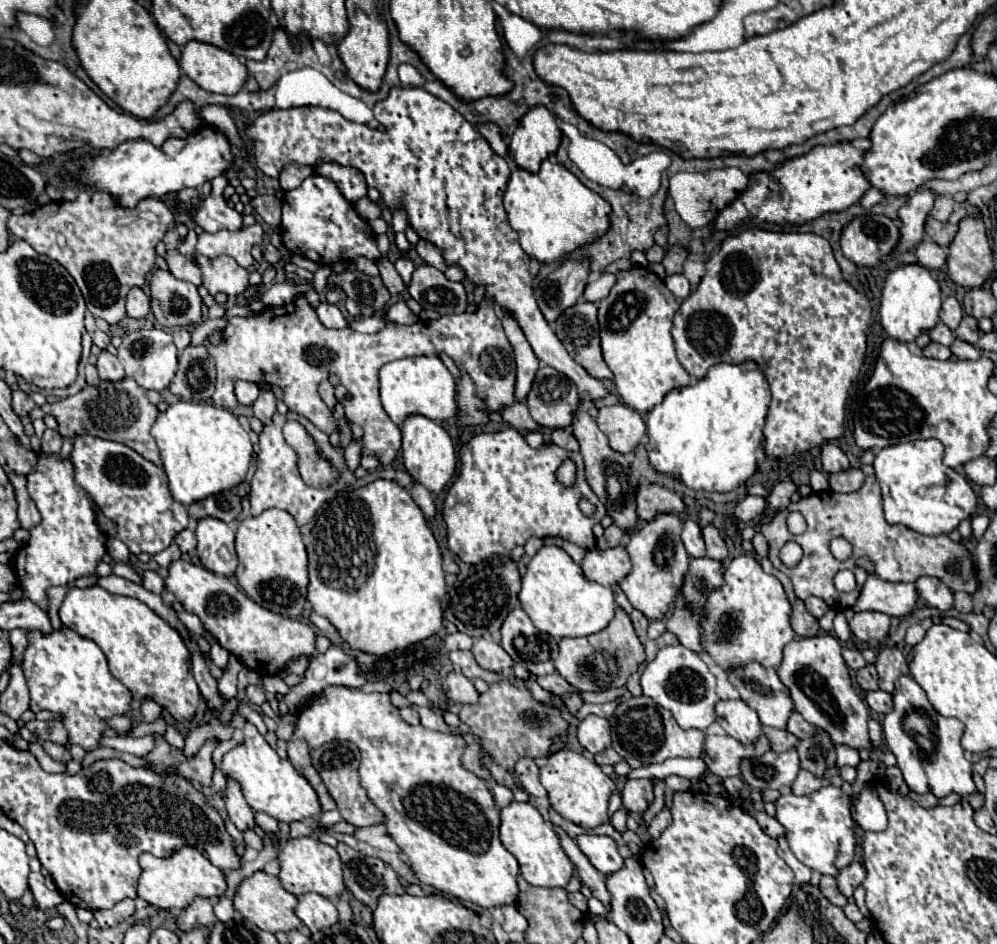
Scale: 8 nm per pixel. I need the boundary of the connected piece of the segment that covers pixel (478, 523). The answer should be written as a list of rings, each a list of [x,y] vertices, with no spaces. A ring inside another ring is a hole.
[[[513,427],[499,433],[475,435],[467,445],[463,445],[461,471],[443,505],[449,549],[465,563],[479,563],[493,555],[509,555],[515,545],[525,545],[529,537],[543,539],[557,535],[585,549],[593,549],[593,525],[605,515],[605,505],[585,481],[581,453],[561,449],[553,443],[533,449]],[[565,459],[571,459],[577,467],[575,485],[569,487],[555,477],[557,465]],[[581,499],[595,505],[593,515],[585,515],[579,509]]]

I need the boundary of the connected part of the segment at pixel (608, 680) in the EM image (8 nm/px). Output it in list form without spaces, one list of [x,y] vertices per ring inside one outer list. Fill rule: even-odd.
[[[615,609],[615,617],[603,631],[579,639],[561,639],[555,669],[577,691],[605,691],[623,687],[627,677],[637,673],[641,661],[645,661],[645,651],[633,623],[623,609]]]

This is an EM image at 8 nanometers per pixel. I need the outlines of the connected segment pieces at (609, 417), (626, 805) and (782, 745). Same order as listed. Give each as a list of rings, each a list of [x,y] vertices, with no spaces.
[[[623,403],[599,409],[597,425],[609,437],[609,445],[619,453],[635,451],[645,435],[645,423],[641,415]]]
[[[629,779],[621,791],[623,809],[629,813],[643,813],[653,801],[651,779]]]
[[[763,727],[763,733],[769,737],[771,741],[771,749],[781,753],[781,751],[789,751],[793,749],[799,739],[795,735],[791,735],[789,731],[783,731],[783,729],[773,729],[773,727]]]

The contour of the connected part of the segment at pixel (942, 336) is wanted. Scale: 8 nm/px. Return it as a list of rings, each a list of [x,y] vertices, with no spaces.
[[[939,323],[939,325],[937,325],[929,335],[931,335],[933,341],[937,341],[937,343],[941,343],[941,345],[945,345],[945,347],[949,347],[949,345],[955,341],[953,331],[951,331],[945,323]]]

